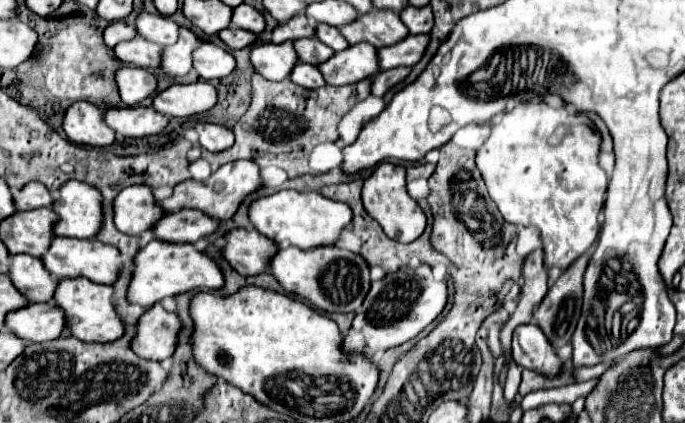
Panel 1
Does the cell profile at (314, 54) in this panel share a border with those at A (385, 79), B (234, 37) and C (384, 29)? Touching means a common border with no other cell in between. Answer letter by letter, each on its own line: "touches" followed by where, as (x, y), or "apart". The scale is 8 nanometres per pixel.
A: apart
B: apart
C: apart

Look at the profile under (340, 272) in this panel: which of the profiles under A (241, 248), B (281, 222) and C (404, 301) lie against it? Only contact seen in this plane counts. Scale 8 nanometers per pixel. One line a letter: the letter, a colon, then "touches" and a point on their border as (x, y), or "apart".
A: touches (272, 259)
B: touches (304, 249)
C: touches (364, 297)

